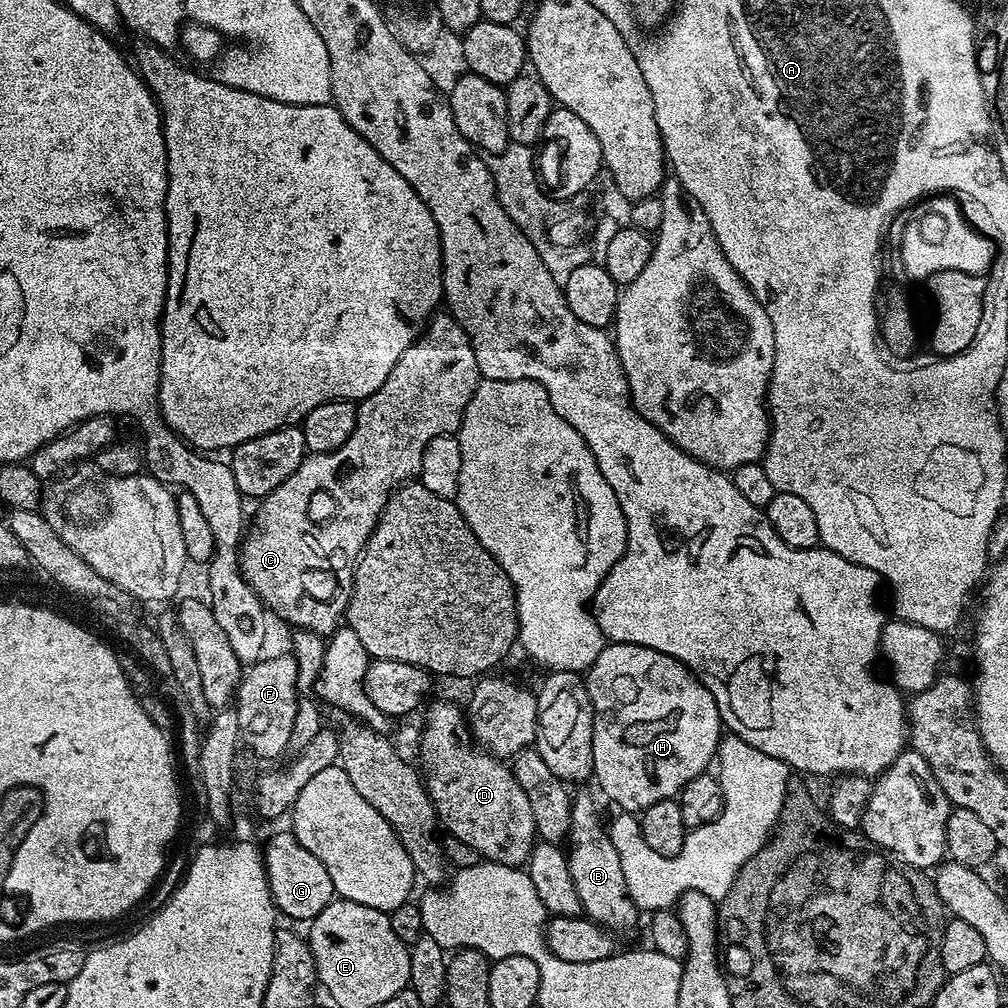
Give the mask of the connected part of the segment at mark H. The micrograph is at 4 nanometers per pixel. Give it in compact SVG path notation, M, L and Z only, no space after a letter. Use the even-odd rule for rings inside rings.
M608 642L605 643L602 654L598 654L595 664L588 669L586 683L592 703L592 717L594 718L594 726L592 727L592 776L594 780L600 783L601 790L620 807L617 809L628 814L639 814L644 809L654 806L654 802L679 797L680 791L686 786L686 782L690 782L690 778L696 778L709 771L710 765L708 763L713 763L716 750L719 748L722 739L720 711L710 694L710 690L706 690L706 686L702 686L699 678L685 664L670 658L670 654L662 654L658 650L650 650L646 646Z

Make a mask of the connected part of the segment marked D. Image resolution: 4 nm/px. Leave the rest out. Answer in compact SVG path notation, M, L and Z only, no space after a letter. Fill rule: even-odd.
M436 700L428 708L428 713L424 716L424 737L420 740L420 764L418 763L419 771L422 773L424 787L428 790L428 797L432 799L433 806L436 807L436 814L441 825L448 827L447 835L454 839L460 839L467 846L472 846L477 851L480 857L484 860L492 860L495 864L510 864L513 866L527 865L528 855L531 852L536 836L536 827L534 826L534 814L530 814L530 801L526 799L525 792L522 791L522 786L518 786L518 782L514 778L511 767L507 763L501 762L497 757L493 756L487 750L476 750L480 752L460 752L460 748L456 745L456 739L463 732L466 732L466 716L463 711L460 712L448 700Z

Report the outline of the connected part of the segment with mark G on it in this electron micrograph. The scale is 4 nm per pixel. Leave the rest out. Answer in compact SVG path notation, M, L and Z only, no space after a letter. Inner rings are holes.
M291 830L274 833L269 838L268 845L263 846L262 857L268 889L281 917L289 916L292 920L311 922L315 916L322 914L322 910L326 910L326 906L332 903L337 895L329 871L314 854L310 854L305 846L298 842Z

